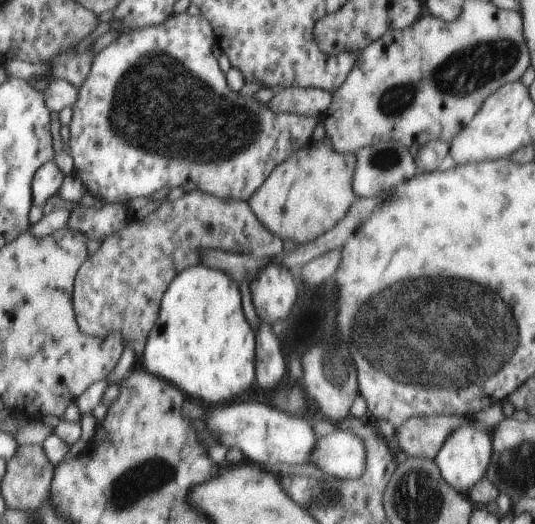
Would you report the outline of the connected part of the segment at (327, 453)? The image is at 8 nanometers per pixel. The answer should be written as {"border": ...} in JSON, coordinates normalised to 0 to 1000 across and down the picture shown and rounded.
{"border":[[[628,821],[594,836],[576,884],[630,914],[669,914],[684,899],[684,849],[665,826]]]}

